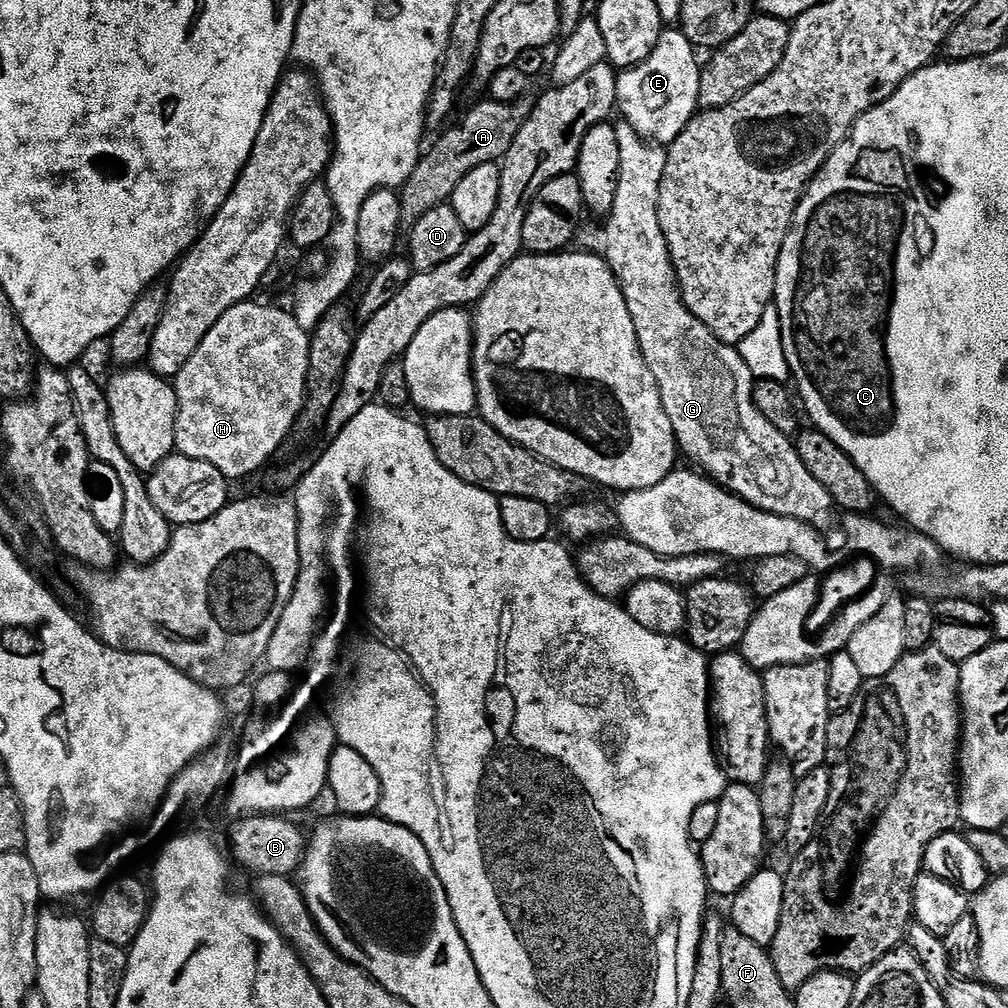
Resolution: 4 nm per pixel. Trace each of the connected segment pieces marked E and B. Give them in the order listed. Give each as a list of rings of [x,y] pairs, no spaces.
[[[664,30],[653,53],[645,61],[623,69],[617,75],[616,107],[619,115],[643,140],[661,146],[670,145],[697,115],[702,64],[696,61],[696,55],[698,49],[687,40],[686,34],[680,30]]]
[[[250,814],[235,821],[232,833],[228,836],[227,847],[237,865],[254,873],[254,876],[293,875],[307,852],[307,837],[289,817],[280,814]]]

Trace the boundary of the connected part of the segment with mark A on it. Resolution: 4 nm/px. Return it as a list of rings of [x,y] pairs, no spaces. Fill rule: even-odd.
[[[525,94],[514,102],[498,102],[491,98],[483,98],[453,128],[445,127],[440,137],[432,144],[432,149],[421,155],[418,166],[414,166],[414,174],[406,178],[406,182],[398,190],[401,204],[401,225],[410,226],[434,210],[434,206],[442,206],[451,201],[454,190],[470,170],[478,170],[478,166],[500,164],[504,156],[514,146],[514,138],[518,138],[518,130],[528,121],[534,103],[533,97]]]

